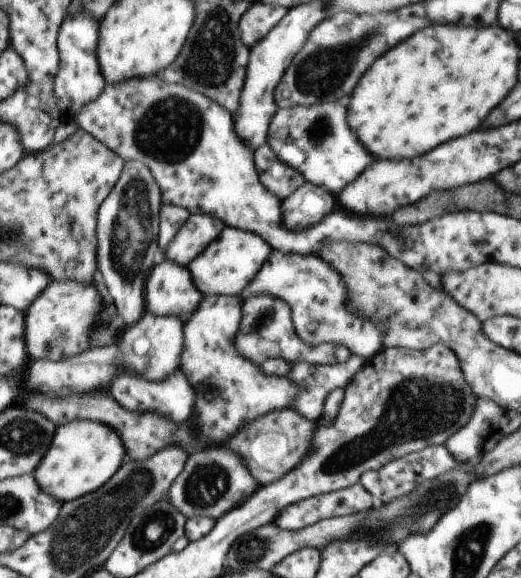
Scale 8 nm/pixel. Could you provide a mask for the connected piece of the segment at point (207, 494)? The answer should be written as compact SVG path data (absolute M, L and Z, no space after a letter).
M208 447L191 453L184 472L174 481L166 499L187 518L194 516L218 520L225 513L244 503L259 487L243 457L224 447Z

